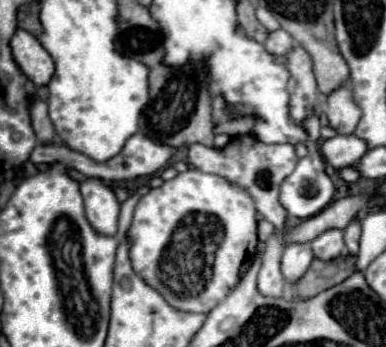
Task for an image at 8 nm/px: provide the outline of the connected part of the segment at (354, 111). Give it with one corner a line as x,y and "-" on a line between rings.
342,85
332,95
326,97
324,111
328,117
328,125
338,135
350,135
354,133
358,121
360,121
360,109
354,103
352,89
348,85

